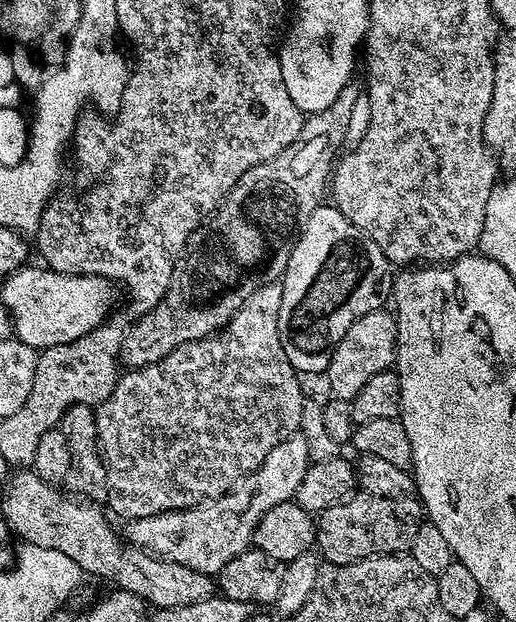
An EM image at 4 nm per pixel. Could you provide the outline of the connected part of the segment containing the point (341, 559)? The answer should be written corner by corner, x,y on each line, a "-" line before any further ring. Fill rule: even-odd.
358,492
317,515
316,550
325,561
341,566
377,554
404,554
411,549
423,521
424,511
417,497
372,498

